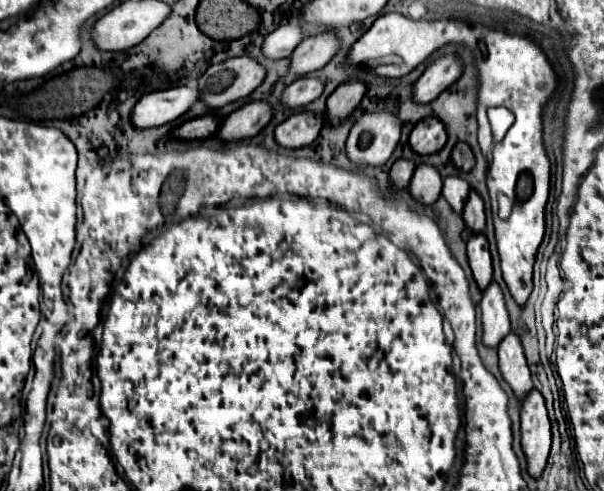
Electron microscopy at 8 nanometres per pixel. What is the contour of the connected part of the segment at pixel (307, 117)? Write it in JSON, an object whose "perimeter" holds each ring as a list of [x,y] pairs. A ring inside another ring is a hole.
{"perimeter":[[[303,110],[291,114],[275,128],[275,140],[285,148],[301,148],[311,144],[323,126],[323,118],[315,112]]]}

